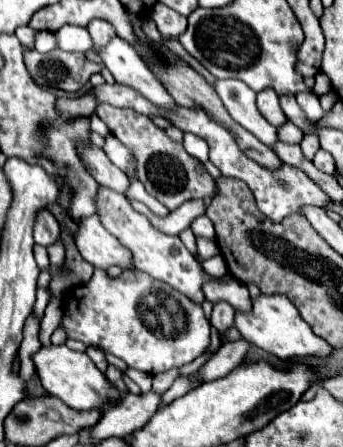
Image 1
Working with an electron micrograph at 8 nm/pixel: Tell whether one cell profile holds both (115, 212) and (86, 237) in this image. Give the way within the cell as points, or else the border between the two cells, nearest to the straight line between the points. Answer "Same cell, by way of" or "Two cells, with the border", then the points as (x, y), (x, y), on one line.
Two cells, with the border (96, 215), (99, 215), (103, 226), (133, 253), (136, 270)

